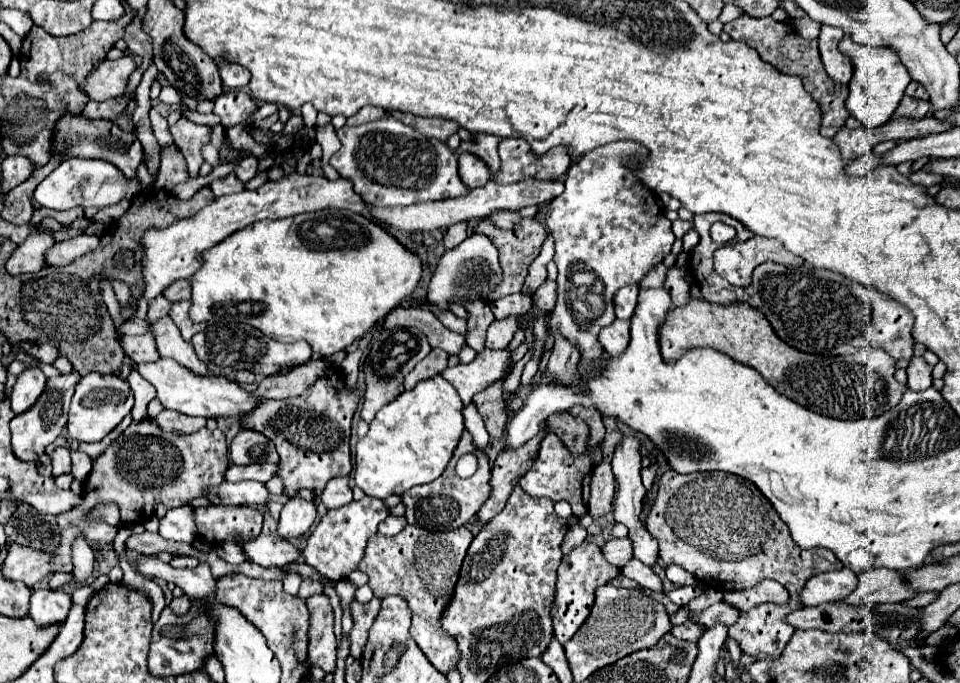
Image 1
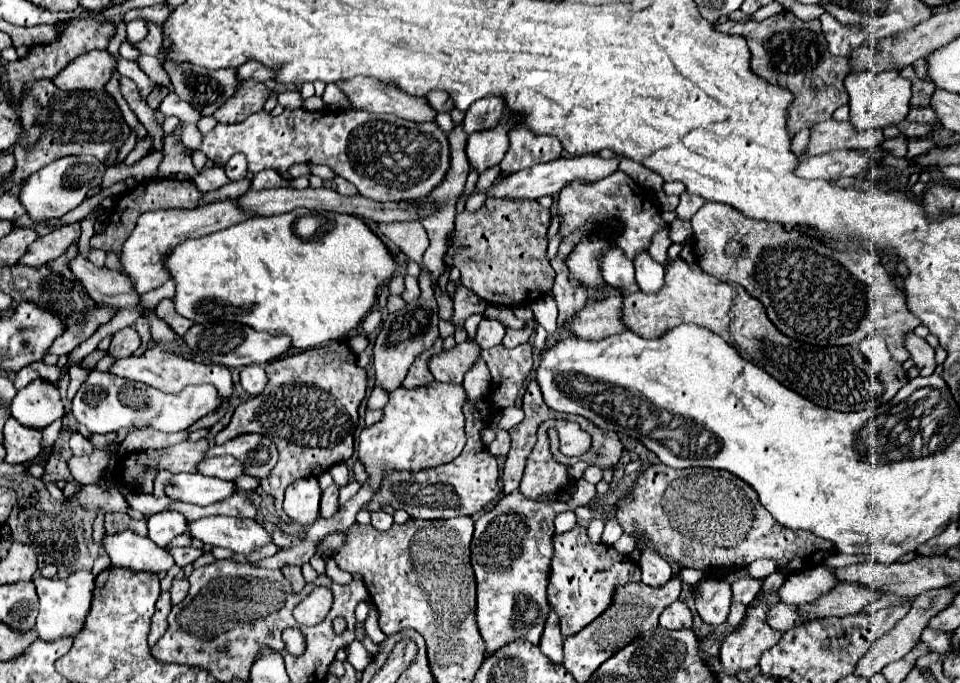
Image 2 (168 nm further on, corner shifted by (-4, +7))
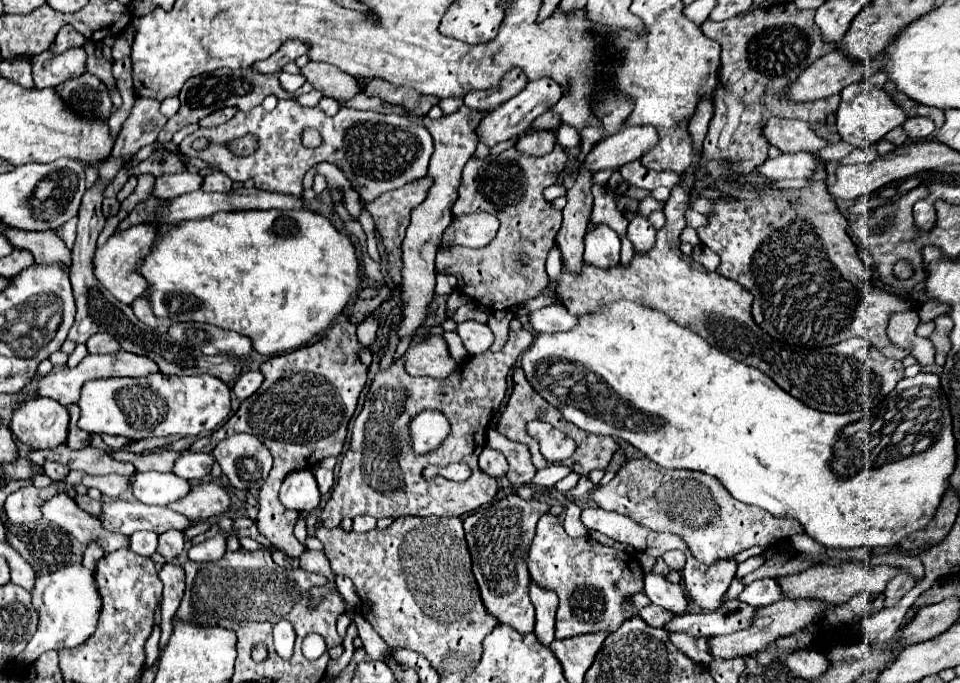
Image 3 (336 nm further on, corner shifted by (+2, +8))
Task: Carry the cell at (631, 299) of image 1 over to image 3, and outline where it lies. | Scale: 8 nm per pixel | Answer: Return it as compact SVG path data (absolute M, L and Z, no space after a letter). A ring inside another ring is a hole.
M600 223L594 229L588 229L584 235L584 259L592 265L610 269L620 263L620 239L616 231Z

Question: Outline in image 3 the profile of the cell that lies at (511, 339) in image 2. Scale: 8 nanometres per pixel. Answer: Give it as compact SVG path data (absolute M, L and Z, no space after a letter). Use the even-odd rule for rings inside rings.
M504 309L504 311L494 311L488 319L488 327L492 329L494 333L494 343L490 347L490 351L500 351L508 339L508 323L512 319L512 311L510 309Z

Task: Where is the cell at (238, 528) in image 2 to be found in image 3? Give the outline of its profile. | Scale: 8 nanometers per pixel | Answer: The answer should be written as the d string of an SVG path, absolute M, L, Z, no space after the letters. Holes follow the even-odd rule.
M104 499L98 519L106 531L126 537L134 531L164 533L168 529L184 531L188 527L188 519L176 515L176 511L170 511L168 507L152 507L140 501L122 499Z

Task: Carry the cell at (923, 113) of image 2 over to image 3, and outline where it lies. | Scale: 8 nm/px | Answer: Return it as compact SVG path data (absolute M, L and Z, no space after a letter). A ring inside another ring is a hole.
M924 117L906 119L906 123L902 127L910 139L924 139L934 131L934 123L930 119L924 119Z

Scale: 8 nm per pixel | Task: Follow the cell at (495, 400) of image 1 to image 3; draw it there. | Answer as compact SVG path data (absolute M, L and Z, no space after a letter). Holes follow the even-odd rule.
M486 447L486 449L480 453L478 465L480 465L480 471L484 471L486 475L490 475L490 477L494 477L494 479L506 475L506 471L508 471L508 461L504 459L504 455L492 451L490 447Z

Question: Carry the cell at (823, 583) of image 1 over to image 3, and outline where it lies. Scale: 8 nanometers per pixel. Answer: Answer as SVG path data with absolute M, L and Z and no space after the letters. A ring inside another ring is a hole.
M758 579L756 583L746 585L744 591L738 595L738 601L752 607L764 607L778 599L780 599L780 587L774 579Z

